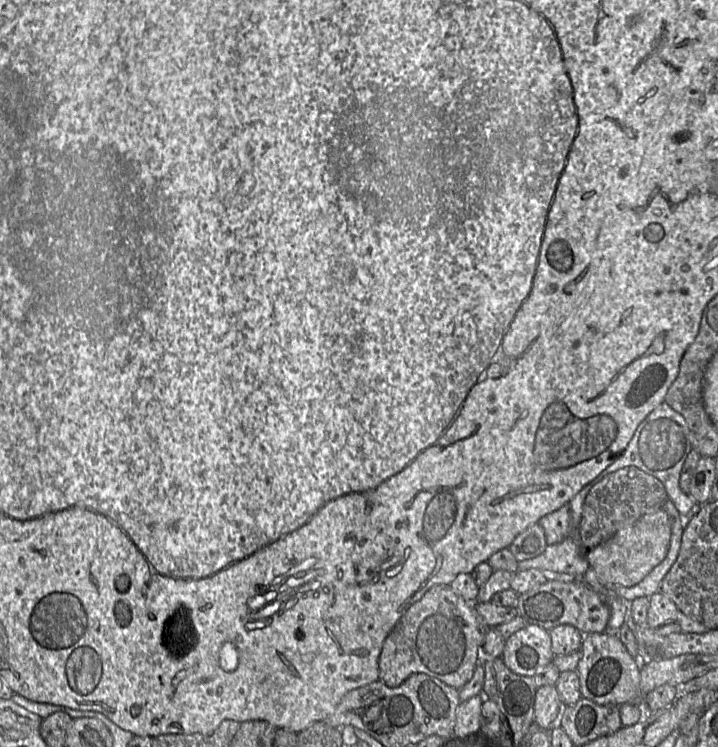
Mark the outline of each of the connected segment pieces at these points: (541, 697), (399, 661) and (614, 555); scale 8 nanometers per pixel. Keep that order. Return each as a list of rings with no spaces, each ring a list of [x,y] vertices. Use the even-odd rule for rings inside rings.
[[[555,685],[537,688],[534,703],[534,723],[542,729],[552,729],[562,716],[563,704]]]
[[[435,585],[408,608],[386,637],[378,660],[378,680],[388,687],[397,687],[411,674],[423,673],[459,690],[473,677],[489,628],[475,611],[473,603],[452,591],[450,585]]]
[[[659,508],[619,529],[609,540],[589,550],[586,558],[599,582],[608,589],[616,586],[632,587],[665,559],[670,540],[671,524],[668,514],[663,508]]]

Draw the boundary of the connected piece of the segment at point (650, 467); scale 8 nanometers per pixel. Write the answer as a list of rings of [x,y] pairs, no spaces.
[[[667,403],[658,405],[638,425],[627,448],[601,473],[603,477],[628,466],[635,466],[656,477],[665,486],[668,498],[684,516],[697,502],[681,491],[679,479],[687,455],[692,450],[690,430],[684,417]]]

